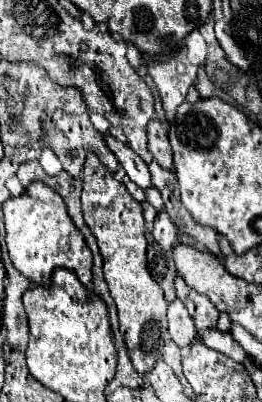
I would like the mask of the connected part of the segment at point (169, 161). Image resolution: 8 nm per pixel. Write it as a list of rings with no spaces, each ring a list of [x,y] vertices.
[[[151,119],[149,121],[149,151],[155,157],[155,161],[159,165],[163,165],[165,169],[173,171],[173,153],[171,153],[171,143],[167,137],[165,127],[161,125],[159,119]]]

